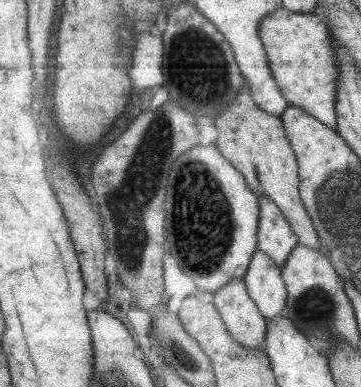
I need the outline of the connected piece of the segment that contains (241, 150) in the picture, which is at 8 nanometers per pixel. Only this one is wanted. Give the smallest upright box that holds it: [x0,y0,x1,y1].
[214,79,319,250]

